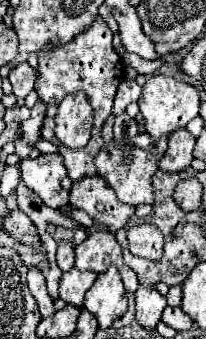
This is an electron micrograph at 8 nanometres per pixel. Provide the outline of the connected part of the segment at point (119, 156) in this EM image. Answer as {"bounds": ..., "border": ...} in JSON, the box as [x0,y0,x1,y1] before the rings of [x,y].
{"bounds":[95,133,167,205],"border":[[[139,133],[135,137],[135,141],[131,143],[123,143],[119,145],[115,139],[105,143],[101,147],[101,151],[95,157],[95,167],[97,167],[97,175],[101,179],[105,179],[105,183],[117,193],[117,199],[121,203],[127,205],[141,205],[141,203],[149,203],[153,205],[153,185],[151,179],[155,175],[155,171],[159,169],[159,159],[165,155],[167,151],[167,139],[153,139],[147,133]]]}

